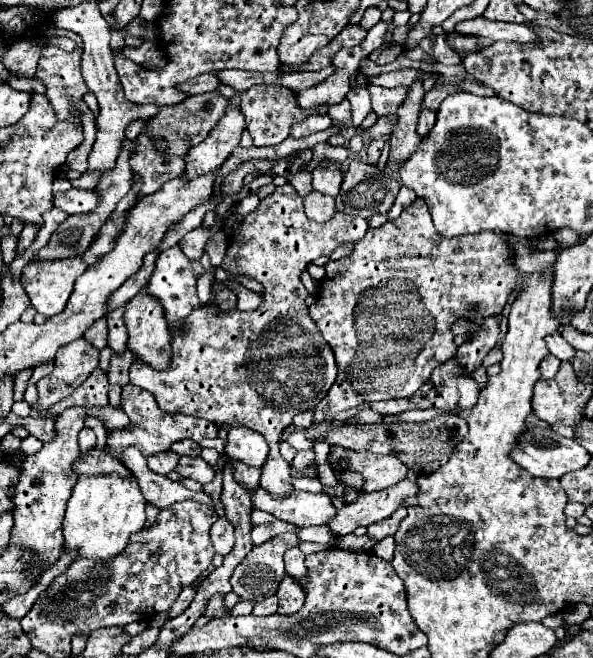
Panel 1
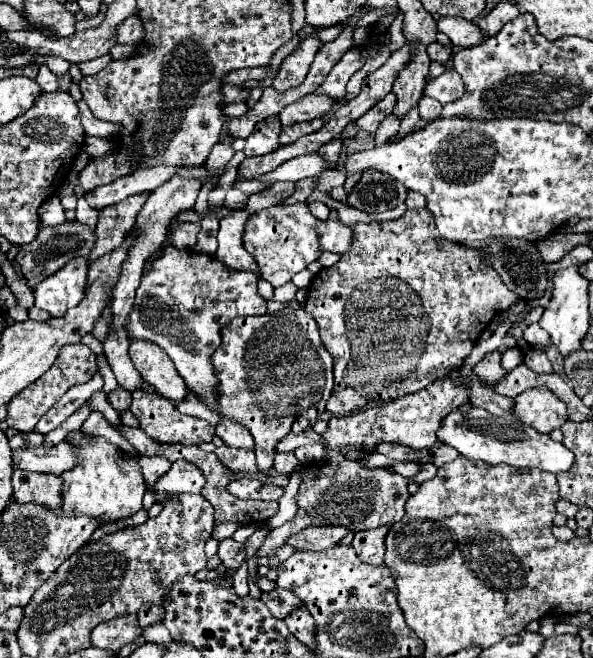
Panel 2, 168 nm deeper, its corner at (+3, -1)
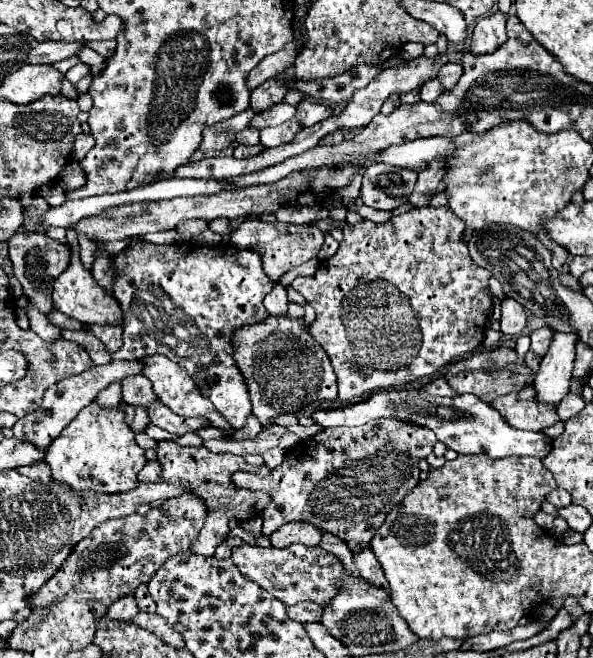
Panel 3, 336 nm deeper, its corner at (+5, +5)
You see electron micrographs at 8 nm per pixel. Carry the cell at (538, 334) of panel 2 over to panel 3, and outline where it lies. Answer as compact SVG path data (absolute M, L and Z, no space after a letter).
M509 296L503 298L501 306L503 306L501 332L503 332L503 334L511 334L511 336L521 334L523 328L527 326L527 316L525 316L525 312L523 312L523 306L521 306L517 300L509 298Z

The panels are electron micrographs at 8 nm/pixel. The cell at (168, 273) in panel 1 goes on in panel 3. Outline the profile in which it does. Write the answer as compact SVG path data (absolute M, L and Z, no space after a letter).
M133 242L129 248L113 256L113 272L113 294L119 298L123 314L127 314L123 346L113 354L113 360L135 360L153 354L167 356L195 378L201 394L211 398L227 422L239 430L247 420L247 414L251 414L251 398L245 378L233 358L233 334L237 328L263 322L269 316L263 306L263 298L275 288L275 282L271 282L263 272L259 252L239 248L231 242L217 248L201 246L197 242L169 246Z

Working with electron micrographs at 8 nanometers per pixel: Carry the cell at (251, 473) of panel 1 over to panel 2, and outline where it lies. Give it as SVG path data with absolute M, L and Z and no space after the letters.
M217 448L215 454L221 454L219 460L229 468L231 472L257 472L257 462L255 462L255 452L245 450L245 448Z

